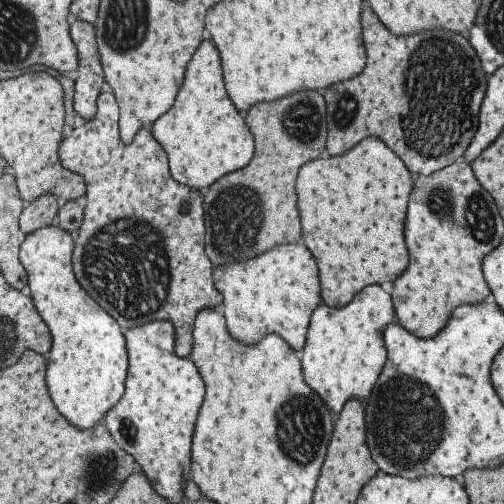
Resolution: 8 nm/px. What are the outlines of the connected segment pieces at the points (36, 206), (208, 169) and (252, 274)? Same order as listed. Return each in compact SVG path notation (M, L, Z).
M42 194L23 208L18 216L18 227L26 235L45 226L55 226L60 201L51 194Z
M203 40L193 58L189 60L187 68L185 68L185 76L183 76L183 84L175 96L173 106L159 116L153 126L151 126L151 134L153 138L163 146L163 150L167 152L167 160L169 162L169 174L175 182L179 182L183 186L191 186L193 190L203 192L206 187L213 184L215 180L219 180L221 176L243 168L253 156L253 139L247 128L244 118L229 100L229 96L225 92L221 66L219 66L219 56L217 50L213 46L211 40Z
M283 244L245 262L216 266L212 277L222 296L225 328L235 340L253 344L257 336L275 332L293 350L303 348L309 316L319 304L317 266L303 244Z

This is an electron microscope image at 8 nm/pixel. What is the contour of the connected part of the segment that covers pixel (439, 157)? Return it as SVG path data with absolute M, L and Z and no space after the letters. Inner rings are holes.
M369 6L361 10L361 34L367 62L359 76L345 80L345 84L331 84L323 92L329 154L341 154L371 134L391 152L397 150L397 158L413 176L427 176L461 160L477 128L477 110L487 77L467 40L447 30L393 36ZM417 46L419 56L413 56L413 72L409 74L409 60Z

